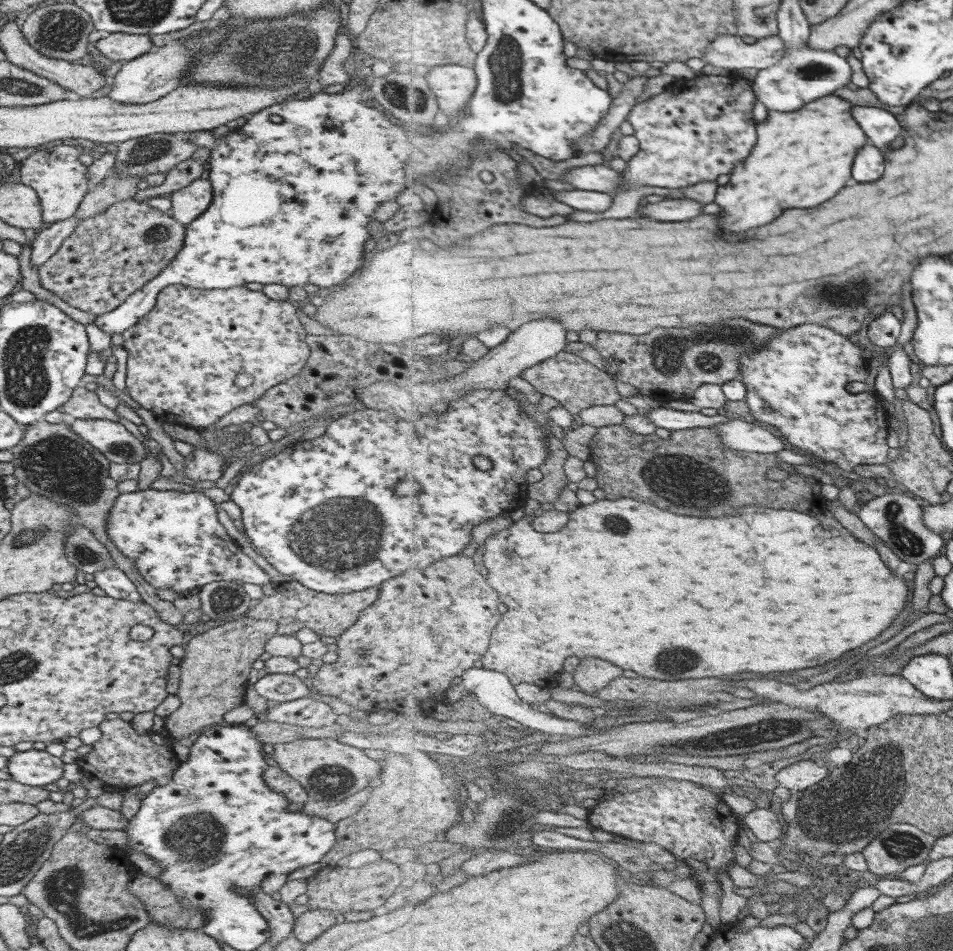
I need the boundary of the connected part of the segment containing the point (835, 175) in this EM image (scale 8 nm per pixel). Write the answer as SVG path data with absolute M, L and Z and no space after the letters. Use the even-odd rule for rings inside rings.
M836 94L806 104L798 112L780 112L769 109L768 118L759 124L759 143L752 154L738 164L730 182L720 187L716 203L724 208L724 232L730 240L740 240L742 232L772 224L790 208L810 208L820 206L840 194L852 180L852 166L856 162L858 150L870 143L863 125L856 120L856 104Z

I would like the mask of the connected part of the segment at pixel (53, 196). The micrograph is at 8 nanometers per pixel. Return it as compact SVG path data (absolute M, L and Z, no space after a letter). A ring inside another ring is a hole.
M51 145L48 149L36 151L21 166L20 183L33 188L41 202L44 224L50 226L79 213L82 202L89 191L87 166L78 161L81 149L68 145Z

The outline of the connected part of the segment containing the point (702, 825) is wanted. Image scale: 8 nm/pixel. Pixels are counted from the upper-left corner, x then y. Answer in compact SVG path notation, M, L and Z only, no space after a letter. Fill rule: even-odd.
M658 779L659 782L650 786L650 788L640 789L632 793L610 792L601 800L595 810L590 812L587 823L614 835L644 843L656 843L674 854L676 859L686 862L692 868L694 878L698 881L700 890L702 890L702 908L706 912L706 921L716 931L724 925L722 916L720 916L720 910L722 910L720 887L722 883L718 881L718 876L724 871L730 874L730 870L736 861L734 845L738 844L738 834L740 834L737 814L722 797L714 795L714 791L705 790L699 784L686 782L686 780Z

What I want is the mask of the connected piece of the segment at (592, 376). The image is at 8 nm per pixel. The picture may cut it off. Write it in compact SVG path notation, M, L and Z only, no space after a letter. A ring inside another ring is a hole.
M563 351L555 358L550 358L526 372L523 377L529 380L540 393L552 396L574 414L594 406L610 406L624 398L620 392L617 380L608 370L601 370L588 362L585 356L577 356L572 352Z

